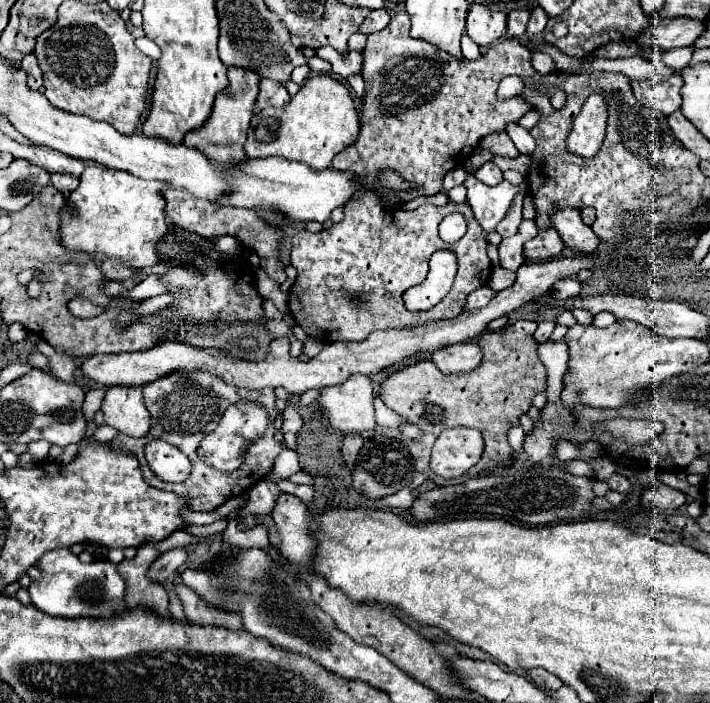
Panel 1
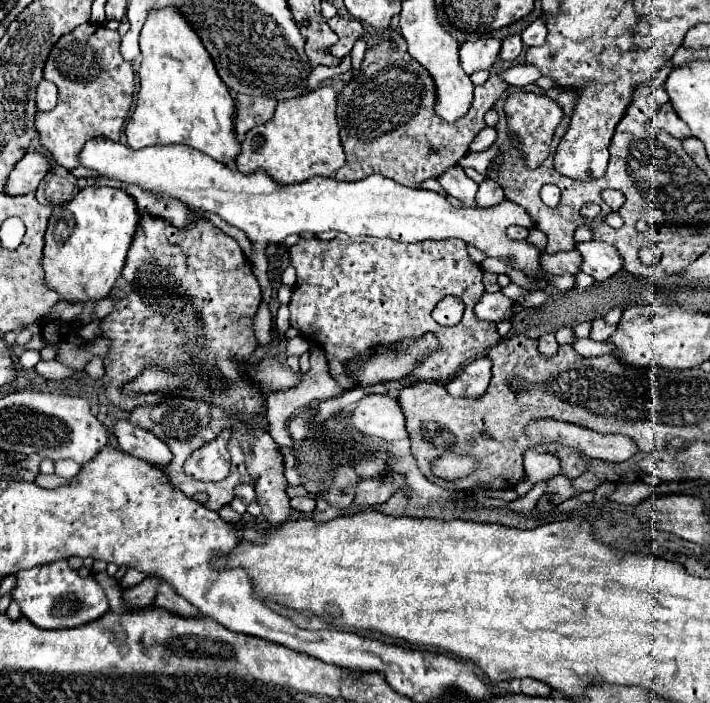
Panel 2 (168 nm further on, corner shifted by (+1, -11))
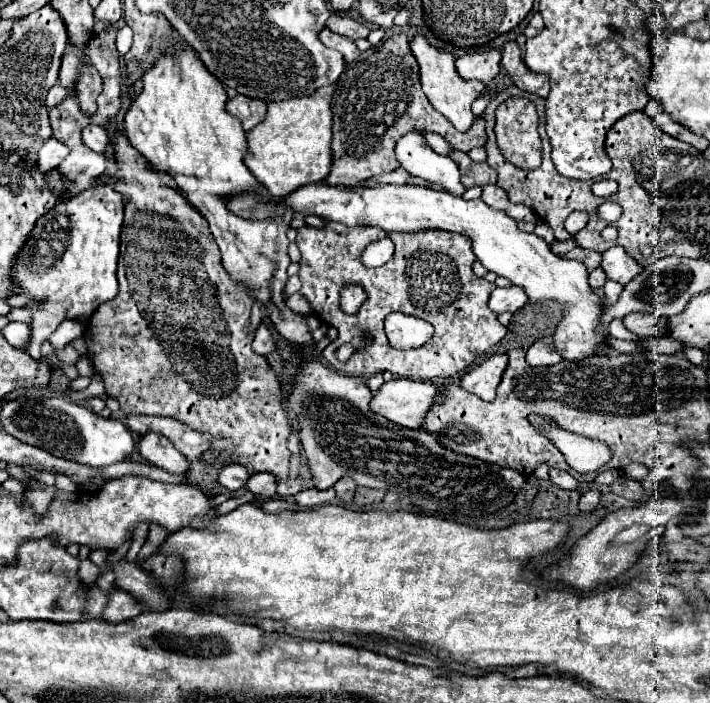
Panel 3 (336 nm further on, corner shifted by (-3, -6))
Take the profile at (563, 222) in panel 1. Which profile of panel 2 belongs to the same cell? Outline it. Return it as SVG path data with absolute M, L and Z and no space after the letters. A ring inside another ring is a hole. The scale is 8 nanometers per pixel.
M586 241L586 243L580 243L576 249L584 257L582 271L592 275L596 281L604 281L622 269L620 253L608 243Z

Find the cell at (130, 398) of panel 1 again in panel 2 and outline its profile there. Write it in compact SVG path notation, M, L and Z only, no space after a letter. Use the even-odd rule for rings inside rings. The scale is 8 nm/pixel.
M118 421L114 427L114 435L122 451L128 451L128 455L144 459L150 465L168 467L172 461L172 451L164 441L154 437L154 433L150 431L134 427L130 421Z

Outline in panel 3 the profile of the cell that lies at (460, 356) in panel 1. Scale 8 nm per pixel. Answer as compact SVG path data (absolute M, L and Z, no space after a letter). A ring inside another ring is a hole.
M506 354L490 356L482 364L474 366L472 370L468 370L460 378L460 386L466 392L472 392L472 394L476 394L482 400L494 400L496 388L498 388L500 378L502 378L502 372L506 368L506 362L508 362Z

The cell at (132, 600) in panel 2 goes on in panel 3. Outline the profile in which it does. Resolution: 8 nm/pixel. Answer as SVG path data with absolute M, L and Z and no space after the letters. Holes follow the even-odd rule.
M116 588L110 594L110 602L108 602L102 618L116 624L116 622L122 622L122 620L136 618L138 614L142 614L142 604L132 594L124 594L124 590Z

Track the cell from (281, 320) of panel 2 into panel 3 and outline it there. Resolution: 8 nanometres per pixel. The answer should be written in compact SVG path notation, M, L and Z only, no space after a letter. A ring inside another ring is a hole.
M292 294L292 296L286 300L286 304L288 304L288 308L290 308L292 312L298 312L298 314L312 314L310 304L308 304L300 294Z

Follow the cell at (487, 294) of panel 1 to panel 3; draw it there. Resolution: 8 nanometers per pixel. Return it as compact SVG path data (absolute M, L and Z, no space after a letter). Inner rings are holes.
M510 286L510 288L496 288L492 294L490 294L490 310L496 312L496 314L502 314L502 312L516 312L518 308L522 308L526 304L526 292L518 286Z

